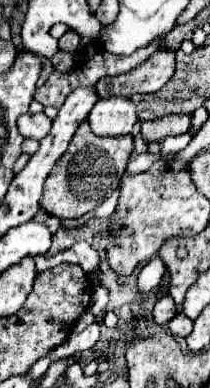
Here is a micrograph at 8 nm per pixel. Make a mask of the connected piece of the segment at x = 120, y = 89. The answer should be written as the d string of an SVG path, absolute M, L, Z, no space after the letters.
M160 48L156 50L146 64L134 68L134 72L122 76L108 76L96 84L98 96L132 96L132 94L146 94L160 90L174 74L176 68L176 50Z

